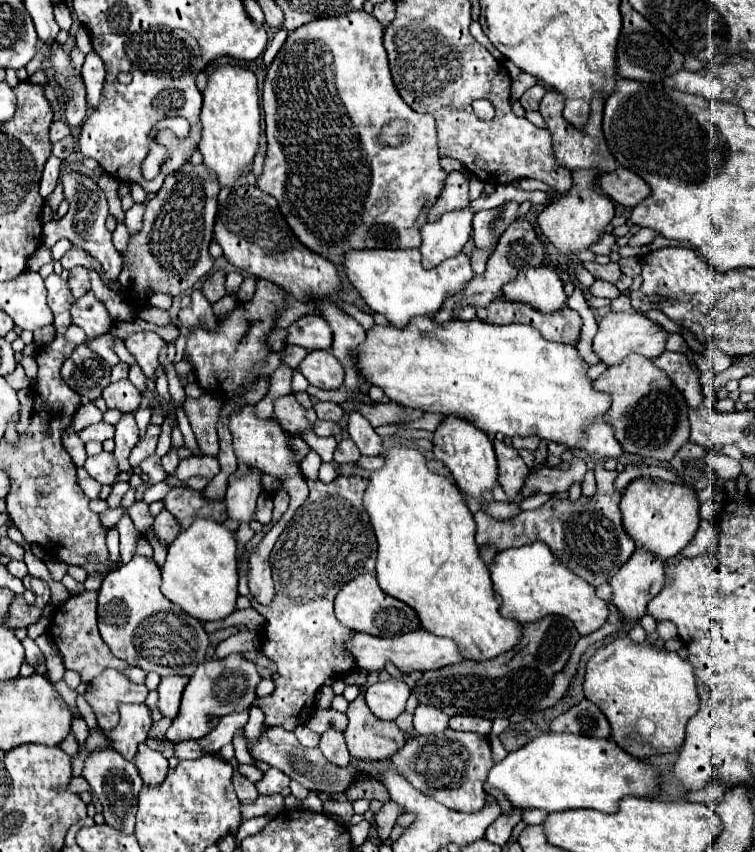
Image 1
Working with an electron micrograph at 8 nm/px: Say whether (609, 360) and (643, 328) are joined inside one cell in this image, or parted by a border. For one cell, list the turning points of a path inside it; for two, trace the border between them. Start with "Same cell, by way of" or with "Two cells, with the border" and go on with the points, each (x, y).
Same cell, by way of (622, 332)

